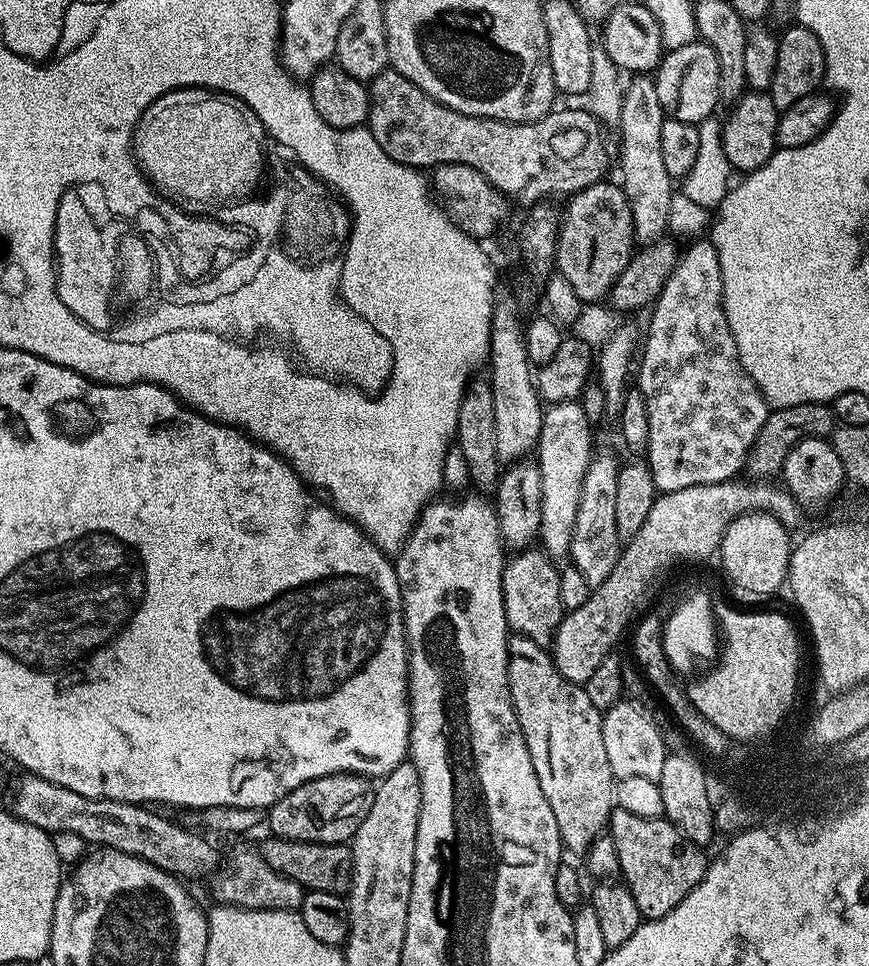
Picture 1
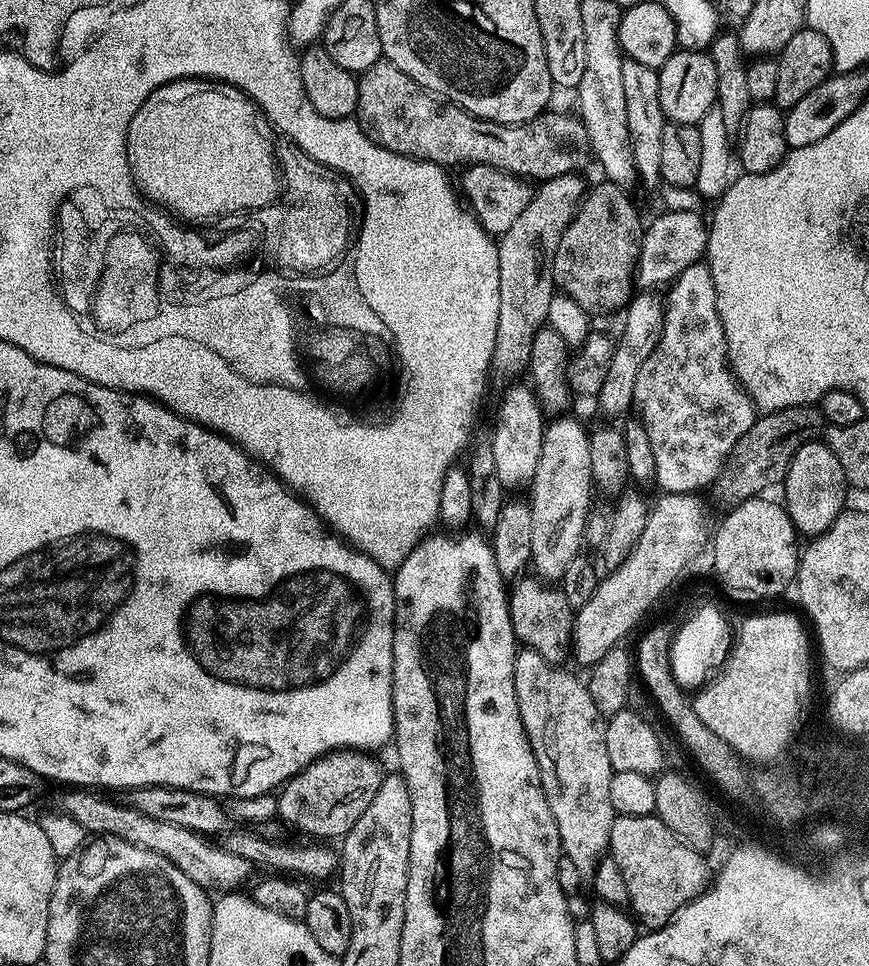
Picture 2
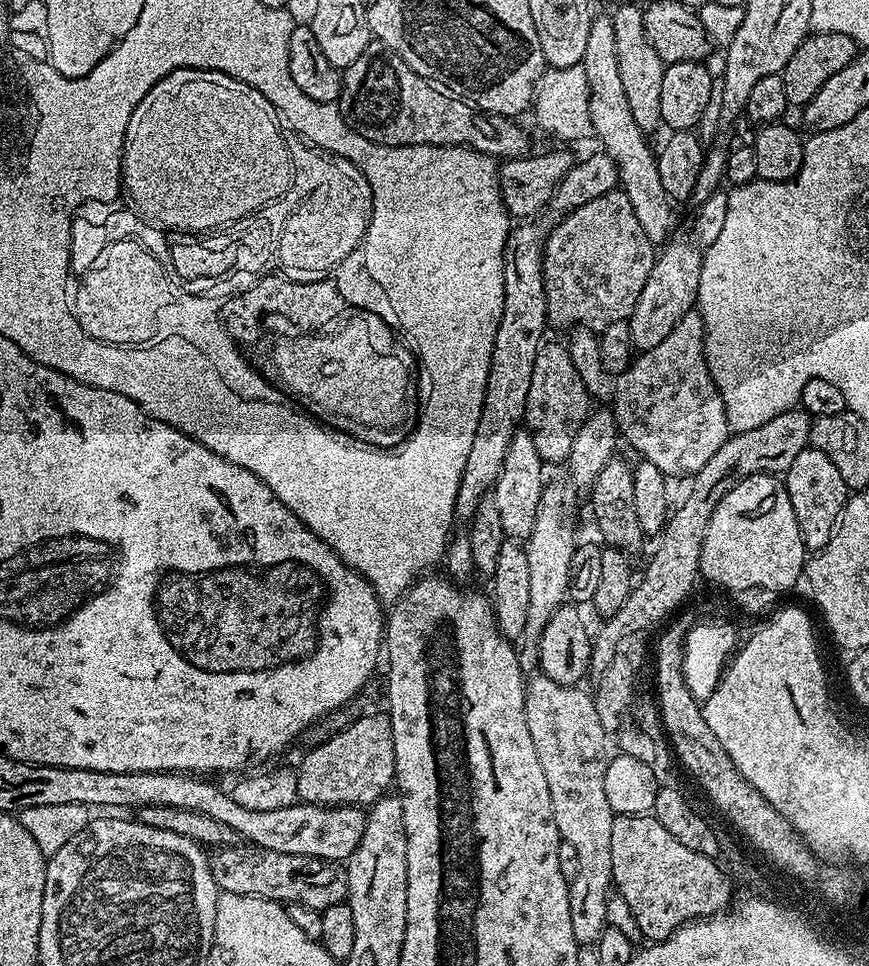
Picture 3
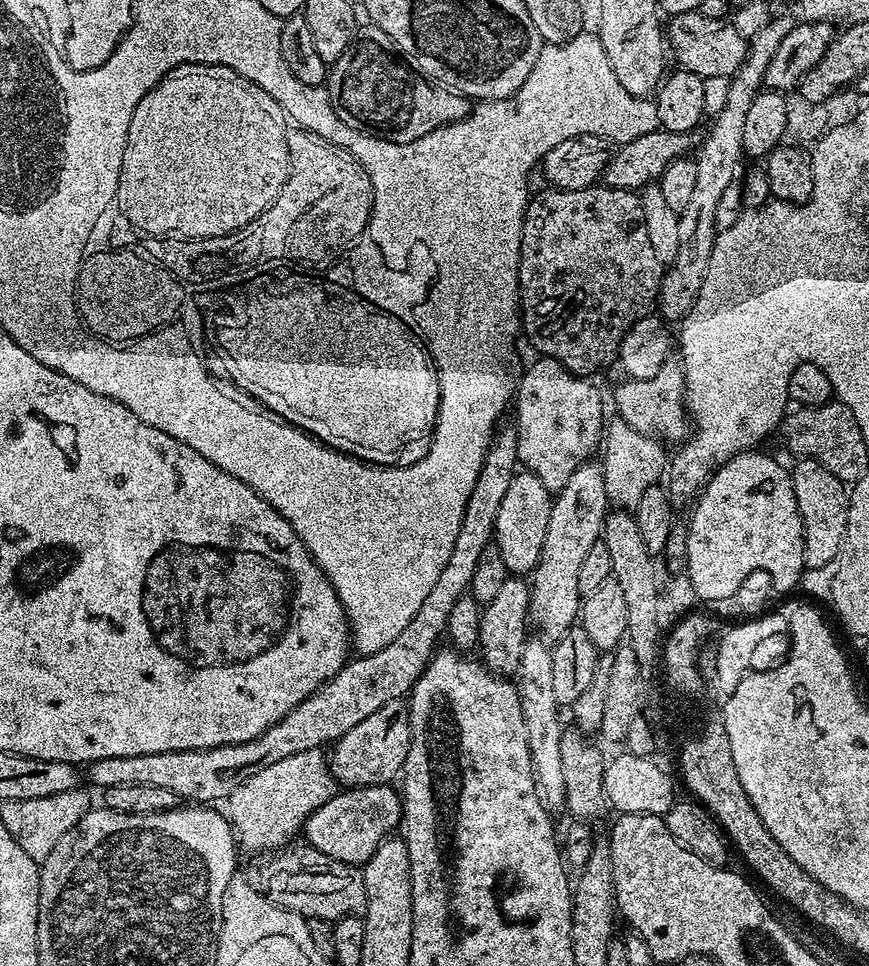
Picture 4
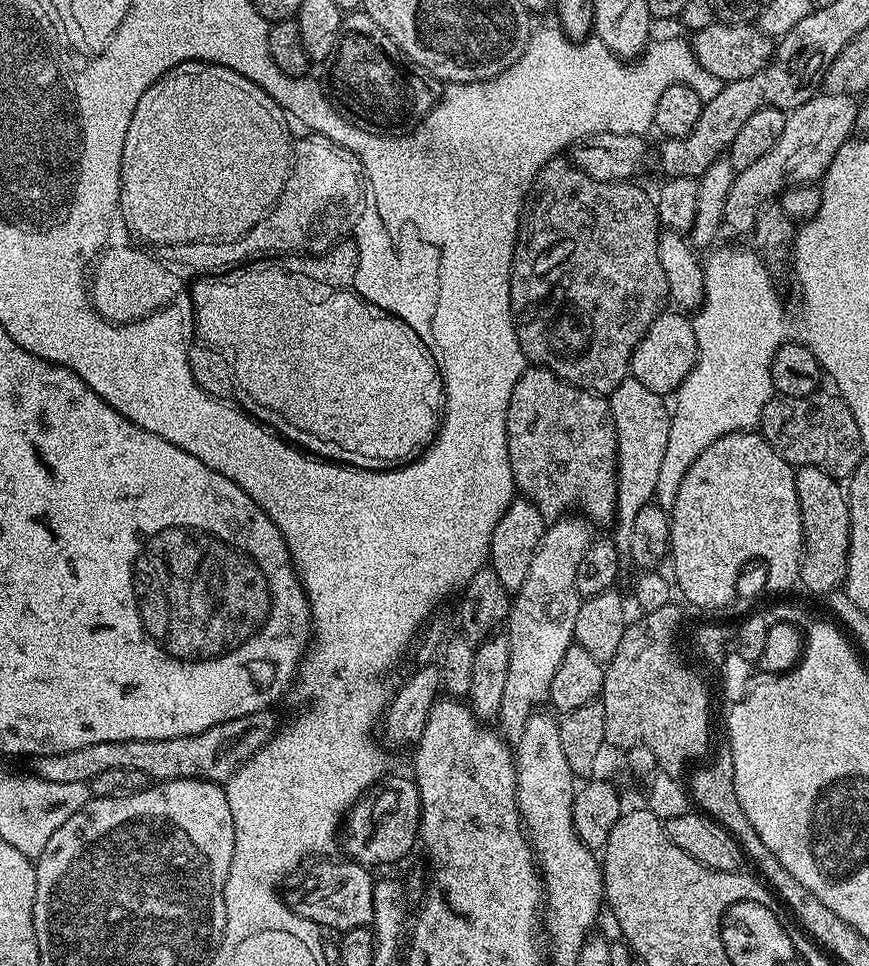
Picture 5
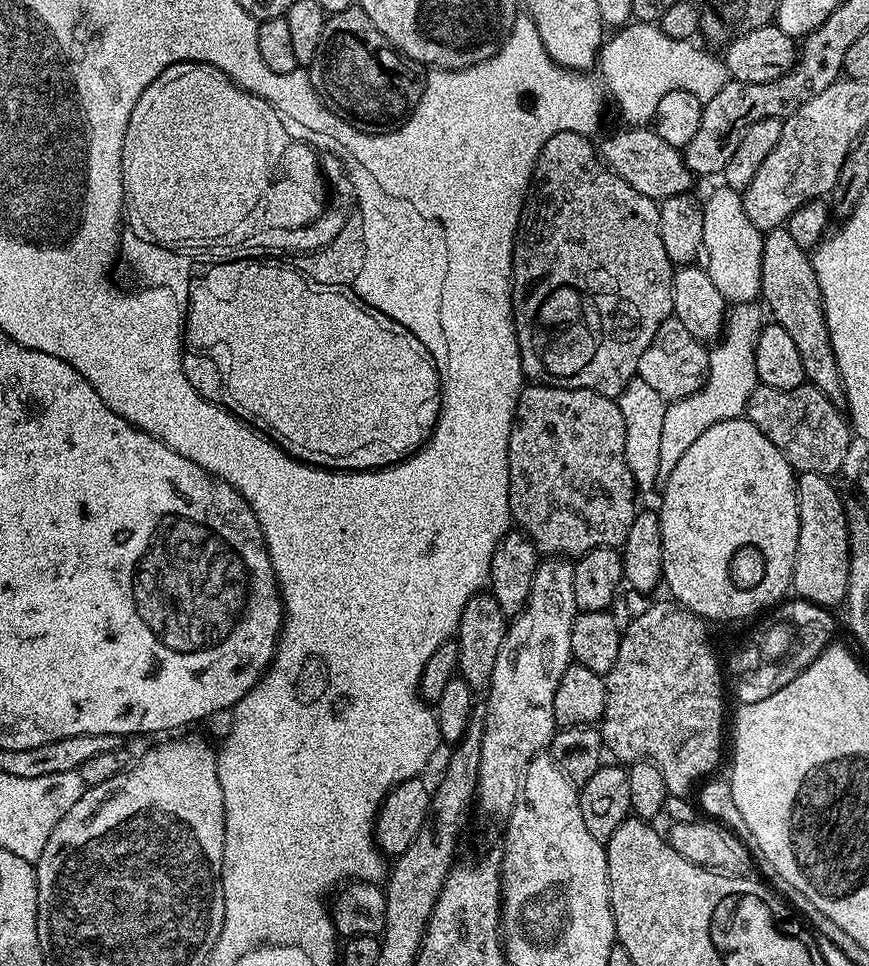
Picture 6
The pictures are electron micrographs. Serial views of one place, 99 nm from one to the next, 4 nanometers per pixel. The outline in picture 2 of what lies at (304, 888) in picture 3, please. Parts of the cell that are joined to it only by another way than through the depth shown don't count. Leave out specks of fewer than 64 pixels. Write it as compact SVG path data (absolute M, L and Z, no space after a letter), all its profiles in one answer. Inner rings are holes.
M68 790L64 796L63 811L69 812L76 822L84 828L85 833L97 836L113 836L126 842L134 842L146 850L154 850L170 858L172 862L195 884L209 894L232 894L240 888L254 873L254 865L246 862L246 858L238 858L238 854L230 854L230 850L221 848L219 843L209 837L192 832L182 826L174 826L170 822L158 822L154 818L146 818L146 814L138 814L138 810L129 808L123 802L115 804L112 800L103 800L103 795L92 790Z

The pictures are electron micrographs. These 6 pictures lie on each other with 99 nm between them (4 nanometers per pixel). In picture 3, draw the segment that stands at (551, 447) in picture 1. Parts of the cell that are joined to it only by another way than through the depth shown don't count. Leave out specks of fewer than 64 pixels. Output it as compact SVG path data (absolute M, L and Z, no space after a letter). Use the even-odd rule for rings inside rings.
M549 483L542 494L542 502L538 506L538 518L534 520L534 530L526 541L528 553L526 554L526 562L530 562L530 614L526 618L526 630L524 635L518 641L518 655L520 658L520 669L525 674L532 674L537 671L540 663L540 635L546 626L546 622L550 622L552 615L559 608L565 607L568 600L568 583L570 582L570 562L572 555L577 550L578 539L576 540L576 526L572 518L575 502L572 501L574 495L573 489L567 483L552 484Z

